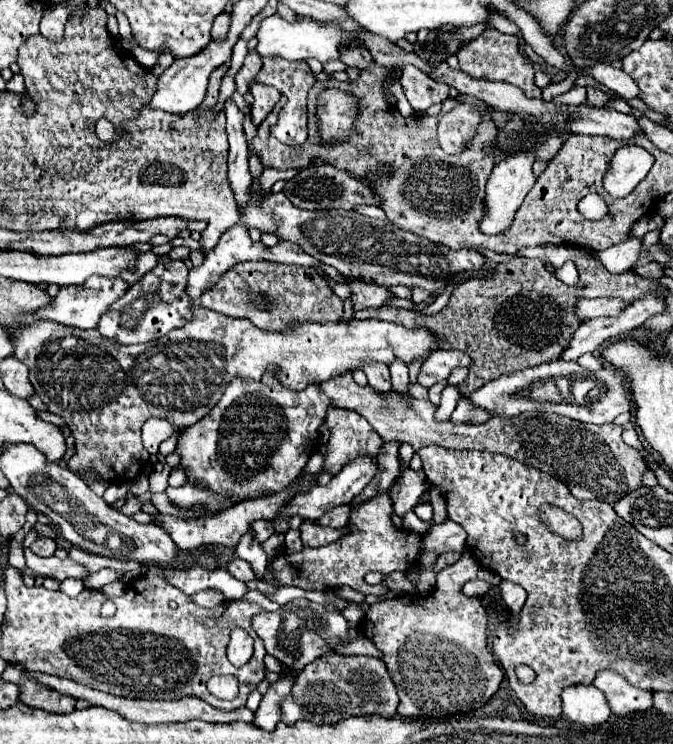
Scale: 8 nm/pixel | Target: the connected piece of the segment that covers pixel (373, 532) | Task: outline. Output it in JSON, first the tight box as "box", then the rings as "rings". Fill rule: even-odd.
{"box":[270,494,466,596],"rings":[[[378,494],[372,502],[364,502],[360,510],[350,512],[350,520],[346,524],[346,534],[336,542],[330,542],[320,548],[304,546],[300,552],[282,552],[272,558],[270,570],[276,582],[282,586],[296,586],[302,590],[326,590],[326,588],[340,588],[348,584],[350,588],[362,592],[365,596],[383,596],[389,590],[384,582],[369,585],[364,582],[368,572],[380,572],[388,576],[392,570],[408,570],[408,566],[416,566],[420,554],[428,548],[438,554],[442,552],[464,552],[466,550],[466,532],[452,520],[430,530],[426,540],[410,530],[394,528],[392,524],[392,496]]]}

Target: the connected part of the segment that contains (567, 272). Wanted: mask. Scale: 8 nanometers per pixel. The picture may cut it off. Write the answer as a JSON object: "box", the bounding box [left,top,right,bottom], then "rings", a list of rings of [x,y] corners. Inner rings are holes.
{"box":[552,261,578,286],"rings":[[[567,261],[562,267],[557,268],[552,275],[568,286],[573,286],[578,281],[578,272],[573,261]]]}

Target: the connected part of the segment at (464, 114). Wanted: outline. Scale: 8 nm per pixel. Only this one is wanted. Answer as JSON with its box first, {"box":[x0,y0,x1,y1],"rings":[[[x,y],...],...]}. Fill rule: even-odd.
{"box":[438,104,478,154],"rings":[[[458,104],[438,122],[438,140],[442,150],[448,154],[458,154],[458,150],[464,150],[464,144],[472,138],[478,124],[478,110],[470,104]]]}

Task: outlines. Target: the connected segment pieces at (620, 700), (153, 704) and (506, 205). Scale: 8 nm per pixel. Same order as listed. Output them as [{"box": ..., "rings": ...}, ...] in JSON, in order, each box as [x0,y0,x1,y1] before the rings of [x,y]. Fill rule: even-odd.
[{"box":[594,670,652,716],"rings":[[[600,670],[594,678],[594,686],[604,692],[612,712],[618,716],[652,708],[652,692],[628,684],[628,680],[616,670]]]},{"box":[28,672,254,724],"rings":[[[28,672],[30,678],[34,678],[36,682],[44,684],[44,686],[50,686],[52,690],[56,692],[62,692],[62,694],[68,694],[68,696],[74,696],[74,698],[84,698],[88,702],[92,702],[92,706],[104,706],[108,710],[116,710],[120,714],[124,714],[126,718],[132,718],[132,720],[138,720],[138,722],[148,722],[148,724],[156,724],[156,722],[186,722],[186,720],[192,720],[192,718],[198,718],[198,720],[204,720],[204,722],[252,722],[254,720],[254,712],[248,710],[246,706],[244,708],[236,708],[236,710],[220,710],[220,708],[214,708],[210,706],[208,702],[196,698],[196,696],[186,696],[186,698],[180,698],[180,700],[142,700],[142,698],[122,698],[122,696],[112,696],[112,694],[104,694],[100,690],[92,690],[88,686],[82,686],[78,682],[72,682],[72,680],[64,680],[64,678],[56,678],[56,676],[48,676],[48,674],[32,674]]]},{"box":[480,154,534,234],"rings":[[[516,154],[512,158],[504,158],[504,162],[498,162],[486,182],[486,196],[484,196],[484,218],[480,222],[480,232],[482,234],[502,234],[512,226],[514,214],[520,208],[522,200],[534,186],[534,174],[532,174],[532,164],[534,158],[532,154]]]}]

